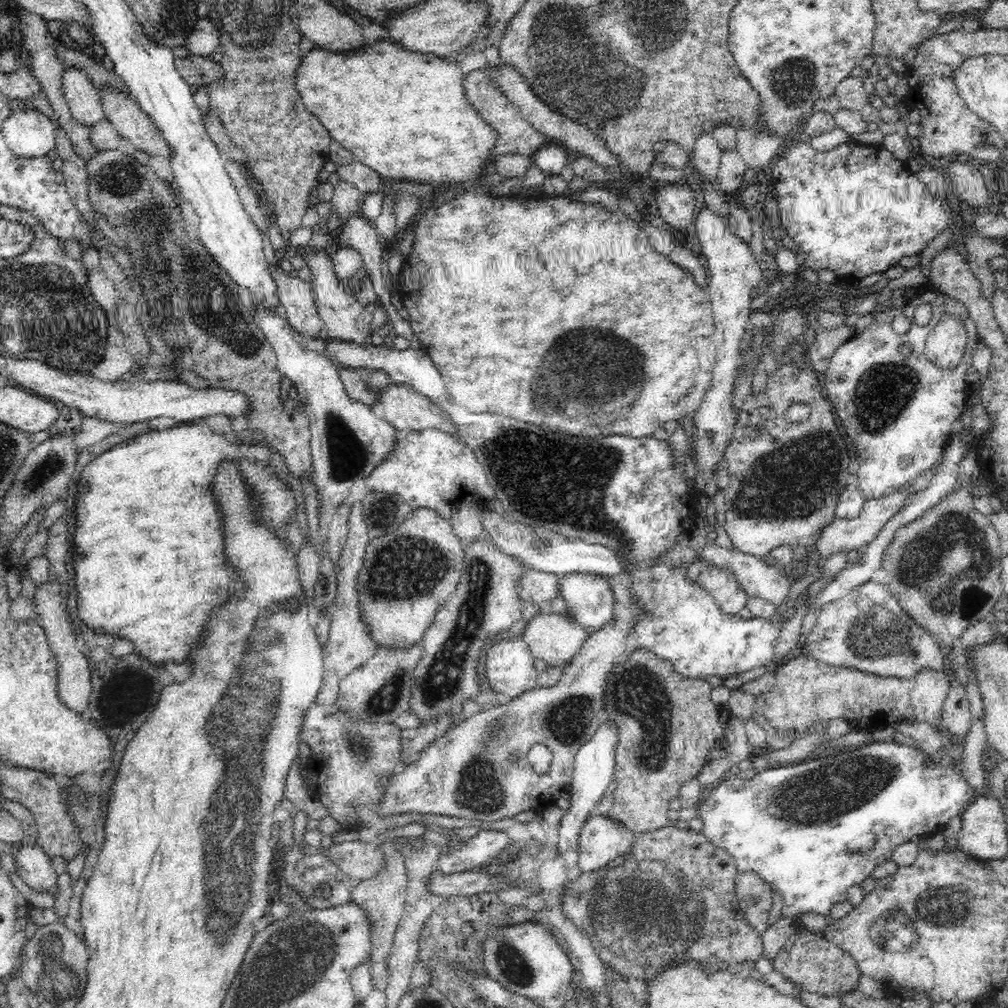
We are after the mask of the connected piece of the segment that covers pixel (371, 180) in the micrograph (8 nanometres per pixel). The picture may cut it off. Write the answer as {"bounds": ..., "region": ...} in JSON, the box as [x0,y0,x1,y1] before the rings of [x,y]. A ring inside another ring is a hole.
{"bounds":[334,162,384,196],"region":[[[355,162],[346,165],[337,165],[337,173],[334,178],[354,184],[364,196],[370,193],[382,194],[384,181],[372,168],[362,163]]]}

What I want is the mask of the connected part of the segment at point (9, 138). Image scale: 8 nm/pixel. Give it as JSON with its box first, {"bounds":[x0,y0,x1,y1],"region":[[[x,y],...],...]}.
{"bounds":[2,106,56,159],"region":[[[33,106],[11,111],[2,133],[10,150],[27,159],[47,155],[56,144],[56,127]]]}

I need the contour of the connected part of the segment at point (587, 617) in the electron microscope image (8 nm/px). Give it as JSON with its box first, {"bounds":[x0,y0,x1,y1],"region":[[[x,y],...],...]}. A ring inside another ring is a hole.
{"bounds":[559,573,614,633],"region":[[[576,573],[561,576],[559,589],[567,606],[567,613],[586,631],[592,633],[600,630],[607,622],[612,620],[614,614],[614,592],[605,576],[594,573]]]}

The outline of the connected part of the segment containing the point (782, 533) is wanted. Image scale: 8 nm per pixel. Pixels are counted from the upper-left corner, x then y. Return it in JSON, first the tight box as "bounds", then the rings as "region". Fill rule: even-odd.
{"bounds":[724,363,851,559],"region":[[[780,363],[773,375],[768,376],[768,386],[762,394],[750,392],[739,410],[730,446],[725,452],[724,464],[729,472],[729,484],[724,491],[725,531],[738,552],[763,559],[777,546],[806,547],[814,544],[821,528],[836,517],[835,504],[846,486],[846,479],[851,475],[848,471],[850,456],[834,420],[834,407],[822,390],[815,371],[809,367],[798,373],[799,363]],[[796,402],[810,406],[811,413],[802,422],[790,423],[786,419],[786,410]],[[760,408],[770,408],[774,416],[762,418]],[[759,424],[765,426],[763,433],[754,431]]]}

